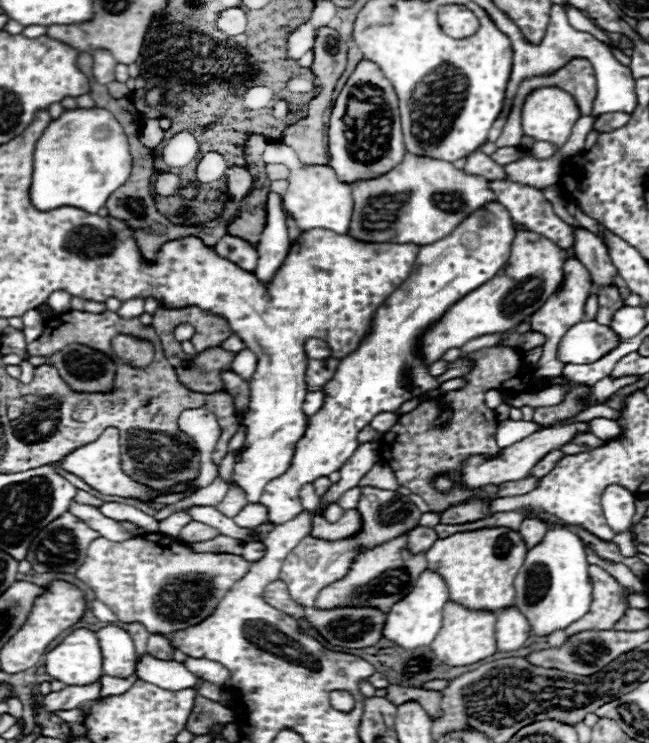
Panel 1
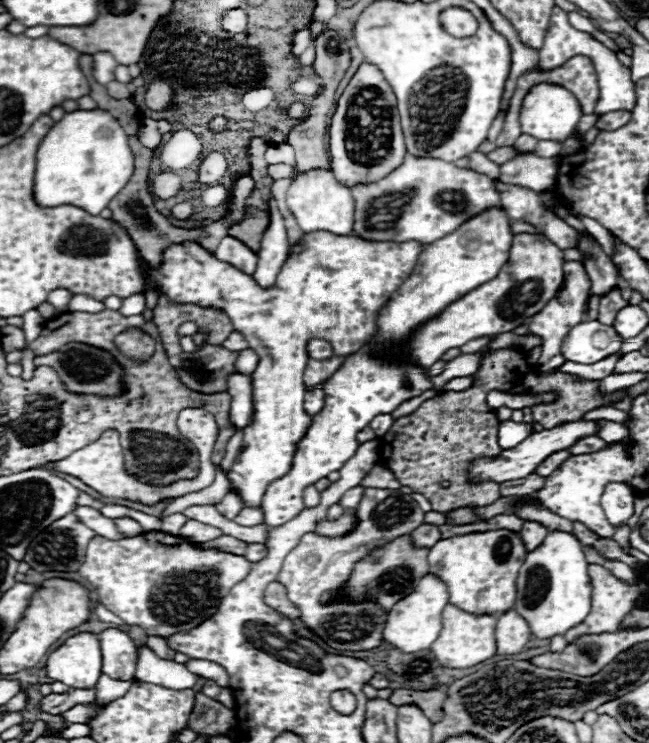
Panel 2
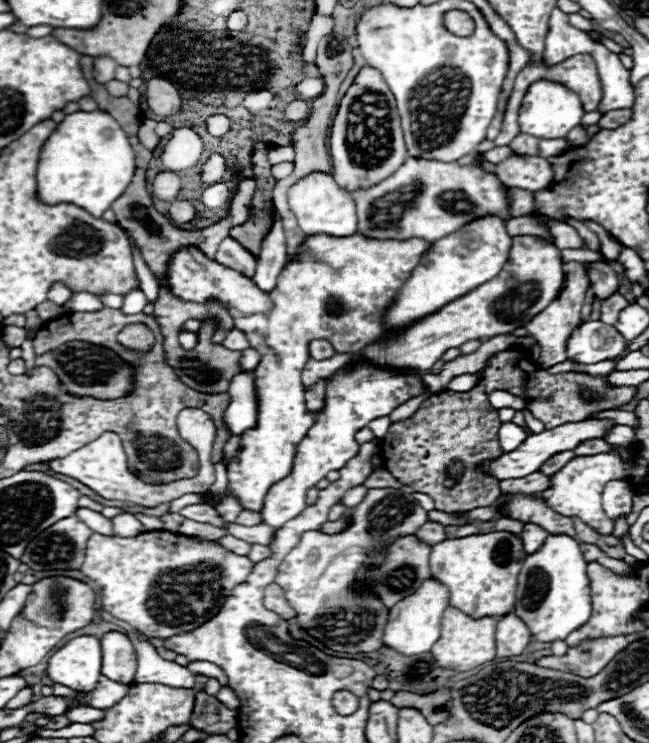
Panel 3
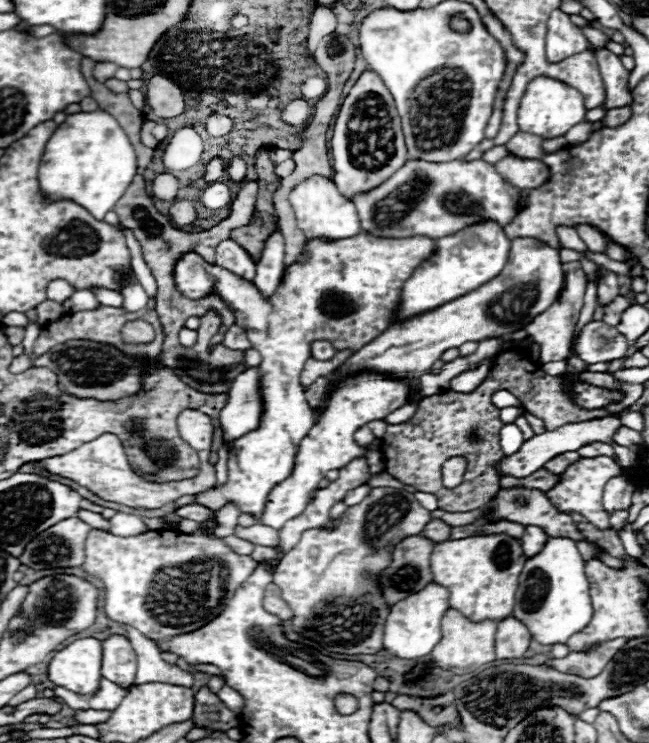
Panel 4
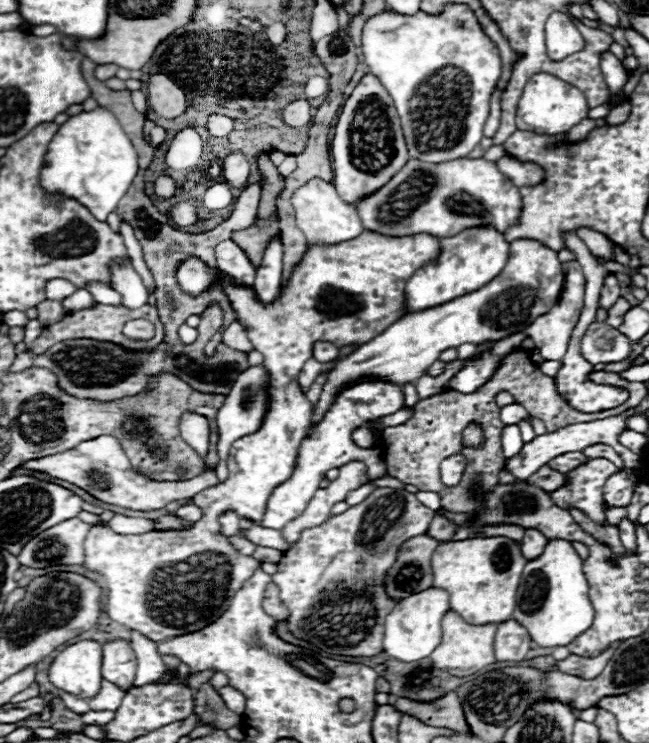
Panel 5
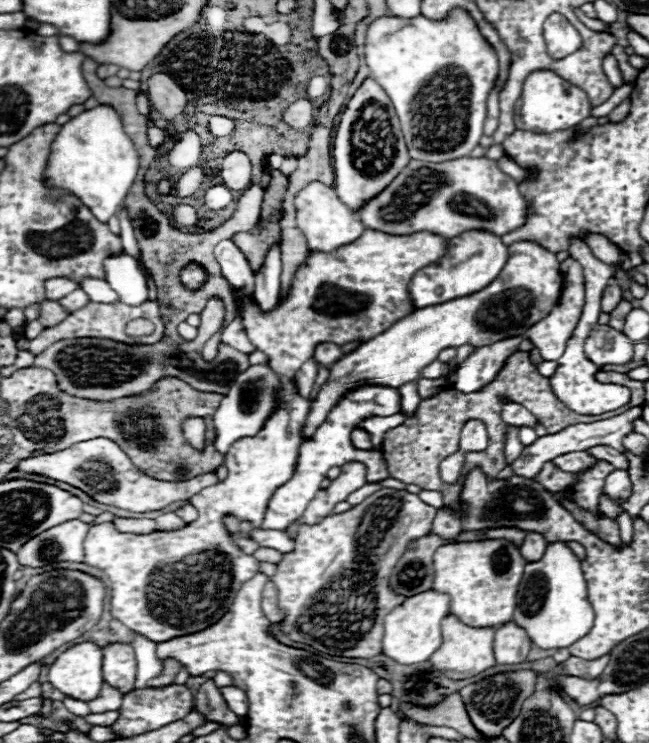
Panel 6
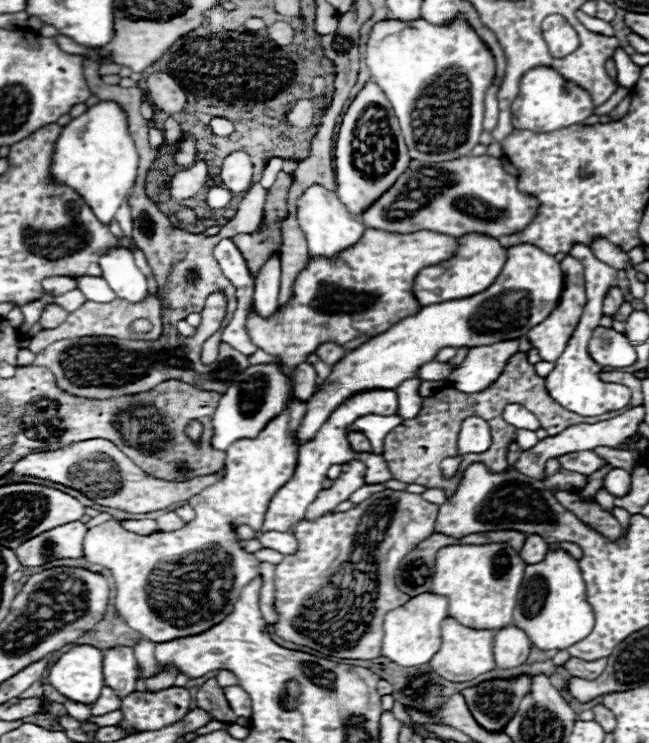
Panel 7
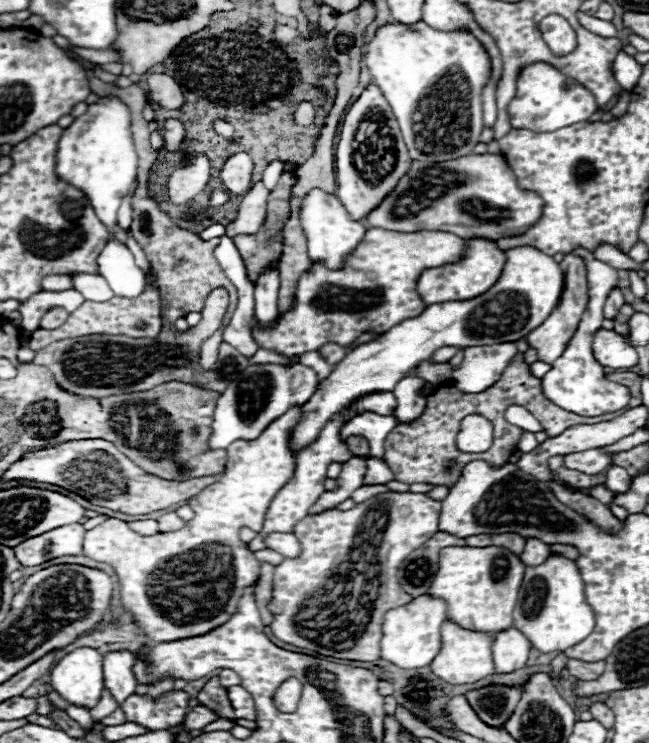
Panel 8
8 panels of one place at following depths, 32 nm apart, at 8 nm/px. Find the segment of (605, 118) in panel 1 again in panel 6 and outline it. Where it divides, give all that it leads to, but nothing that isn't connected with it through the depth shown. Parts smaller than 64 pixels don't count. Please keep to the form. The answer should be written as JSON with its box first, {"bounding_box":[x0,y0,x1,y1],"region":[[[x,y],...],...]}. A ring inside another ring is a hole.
{"bounding_box":[608,98,630,122],"region":[[[626,98],[622,104],[618,104],[618,106],[608,114],[610,122],[620,122],[620,120],[624,120],[624,118],[628,116],[628,110],[630,110],[630,98]]]}

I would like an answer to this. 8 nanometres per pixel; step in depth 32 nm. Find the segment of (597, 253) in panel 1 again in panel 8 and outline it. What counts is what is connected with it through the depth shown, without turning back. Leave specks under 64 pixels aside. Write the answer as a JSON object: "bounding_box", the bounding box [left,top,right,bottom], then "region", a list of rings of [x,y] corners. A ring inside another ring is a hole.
{"bounding_box":[604,288,626,320],"region":[[[614,288],[614,290],[608,294],[608,298],[606,298],[604,316],[606,316],[608,320],[614,320],[614,318],[616,318],[616,312],[618,312],[620,306],[624,306],[624,304],[626,304],[626,302],[624,302],[624,296],[622,296],[620,288]]]}

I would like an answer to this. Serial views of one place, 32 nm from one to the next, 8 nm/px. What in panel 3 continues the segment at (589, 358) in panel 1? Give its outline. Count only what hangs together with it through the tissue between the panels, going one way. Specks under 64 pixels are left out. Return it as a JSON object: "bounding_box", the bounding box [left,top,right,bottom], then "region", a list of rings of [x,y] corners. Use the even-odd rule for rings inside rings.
{"bounding_box":[566,320,626,364],"region":[[[590,320],[576,328],[568,340],[566,356],[582,364],[596,364],[602,360],[622,358],[626,354],[626,340],[600,320]]]}

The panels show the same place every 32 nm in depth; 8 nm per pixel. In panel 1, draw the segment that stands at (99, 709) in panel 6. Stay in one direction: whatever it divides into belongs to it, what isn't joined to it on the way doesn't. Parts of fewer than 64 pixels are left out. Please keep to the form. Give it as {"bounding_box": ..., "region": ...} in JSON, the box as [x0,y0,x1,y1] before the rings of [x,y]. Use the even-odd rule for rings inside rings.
{"bounding_box":[100,674,138,700],"region":[[[104,674],[100,678],[100,700],[102,698],[110,698],[110,696],[124,694],[136,680],[138,680],[136,674],[132,674],[130,678],[110,678],[110,676]]]}

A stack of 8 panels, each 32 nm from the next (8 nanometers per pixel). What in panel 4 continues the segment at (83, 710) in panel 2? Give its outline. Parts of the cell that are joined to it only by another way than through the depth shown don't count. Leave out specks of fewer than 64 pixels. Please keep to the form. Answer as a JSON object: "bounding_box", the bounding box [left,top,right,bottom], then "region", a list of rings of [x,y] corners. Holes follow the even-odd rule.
{"bounding_box":[76,710,110,724],"region":[[[84,710],[84,712],[76,712],[76,718],[82,724],[102,724],[104,720],[110,718],[110,712],[94,712],[94,710]]]}

